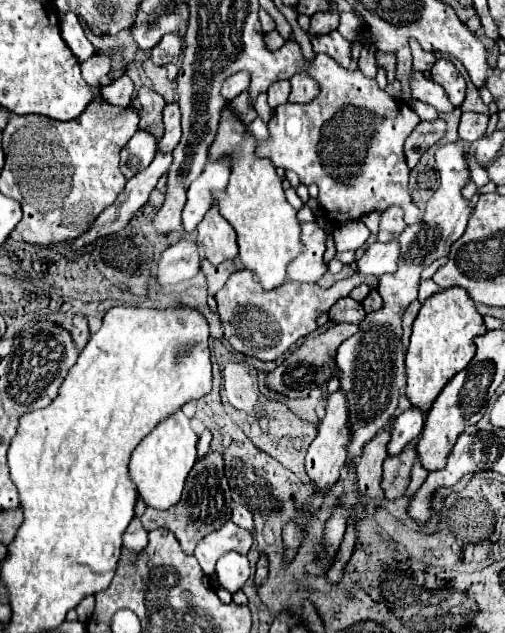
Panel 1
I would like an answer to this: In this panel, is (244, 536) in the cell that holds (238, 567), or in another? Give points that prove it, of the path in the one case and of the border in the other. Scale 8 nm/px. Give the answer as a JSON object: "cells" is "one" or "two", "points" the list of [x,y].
{"cells":"two","points":[[215,573],[217,562],[220,560],[220,557],[223,557],[226,553],[236,552],[240,553],[240,555],[246,556]]}

